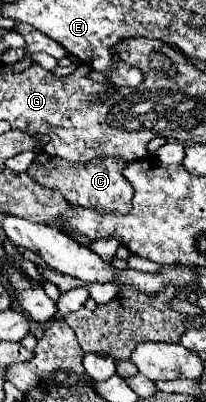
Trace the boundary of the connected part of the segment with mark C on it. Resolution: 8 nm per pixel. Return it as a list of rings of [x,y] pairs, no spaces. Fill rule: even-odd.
[[[39,151],[27,173],[31,179],[41,183],[43,187],[57,189],[63,193],[63,197],[69,203],[79,203],[83,207],[91,207],[97,211],[119,211],[127,213],[131,209],[131,197],[133,197],[133,187],[127,183],[127,179],[121,175],[123,171],[123,159],[115,157],[103,157],[103,159],[93,159],[87,163],[71,163],[67,159],[59,159],[55,155],[47,155],[45,151]]]

